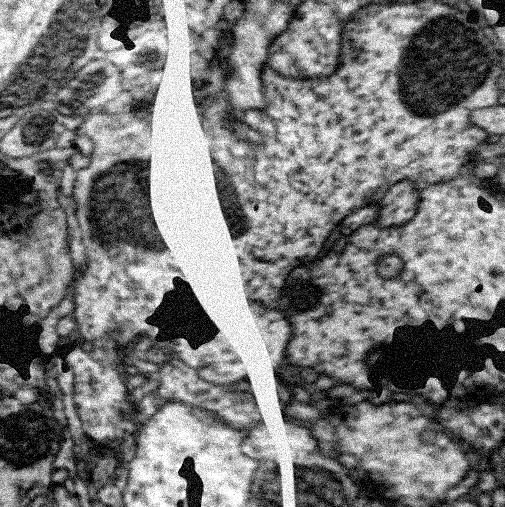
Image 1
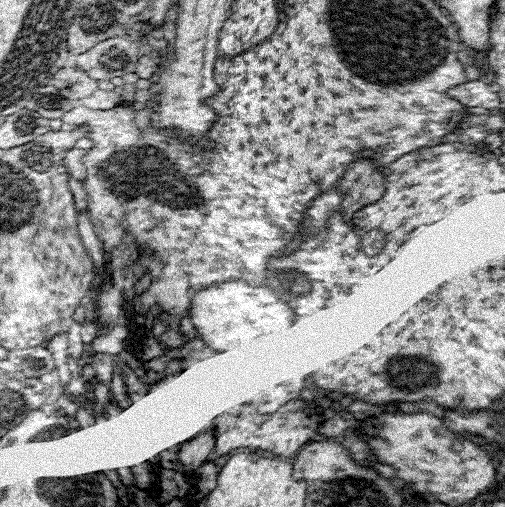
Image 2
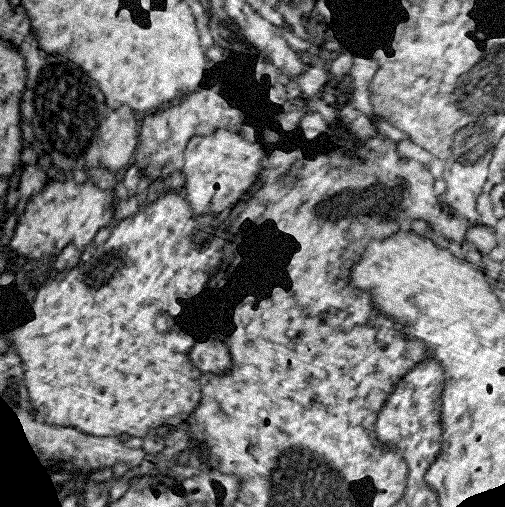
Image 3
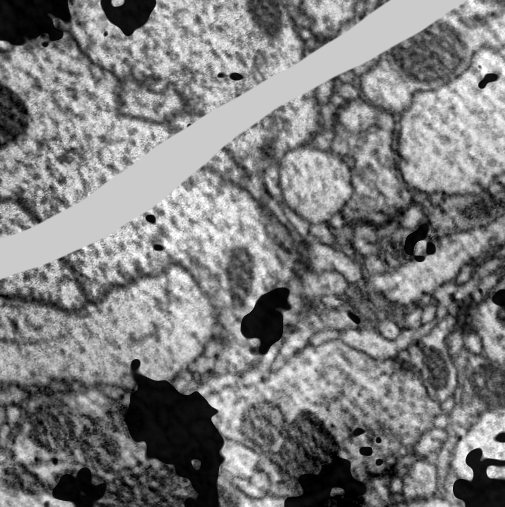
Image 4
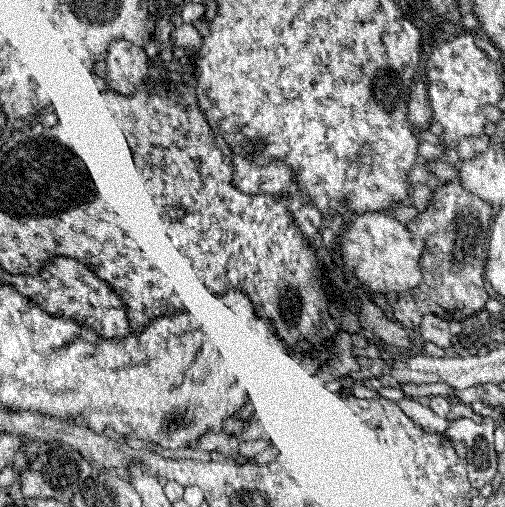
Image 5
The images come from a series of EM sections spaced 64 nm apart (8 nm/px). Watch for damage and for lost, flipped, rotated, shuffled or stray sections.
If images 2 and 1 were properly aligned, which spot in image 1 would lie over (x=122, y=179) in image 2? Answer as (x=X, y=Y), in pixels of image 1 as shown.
(x=117, y=204)

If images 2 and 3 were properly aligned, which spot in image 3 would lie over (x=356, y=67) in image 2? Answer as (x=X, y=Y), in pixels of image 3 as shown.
(x=299, y=451)

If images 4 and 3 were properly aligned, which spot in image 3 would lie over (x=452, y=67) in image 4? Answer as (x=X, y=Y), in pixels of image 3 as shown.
(x=69, y=76)

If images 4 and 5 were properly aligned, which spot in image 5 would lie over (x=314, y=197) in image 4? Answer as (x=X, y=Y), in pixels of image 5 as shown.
(x=382, y=267)

